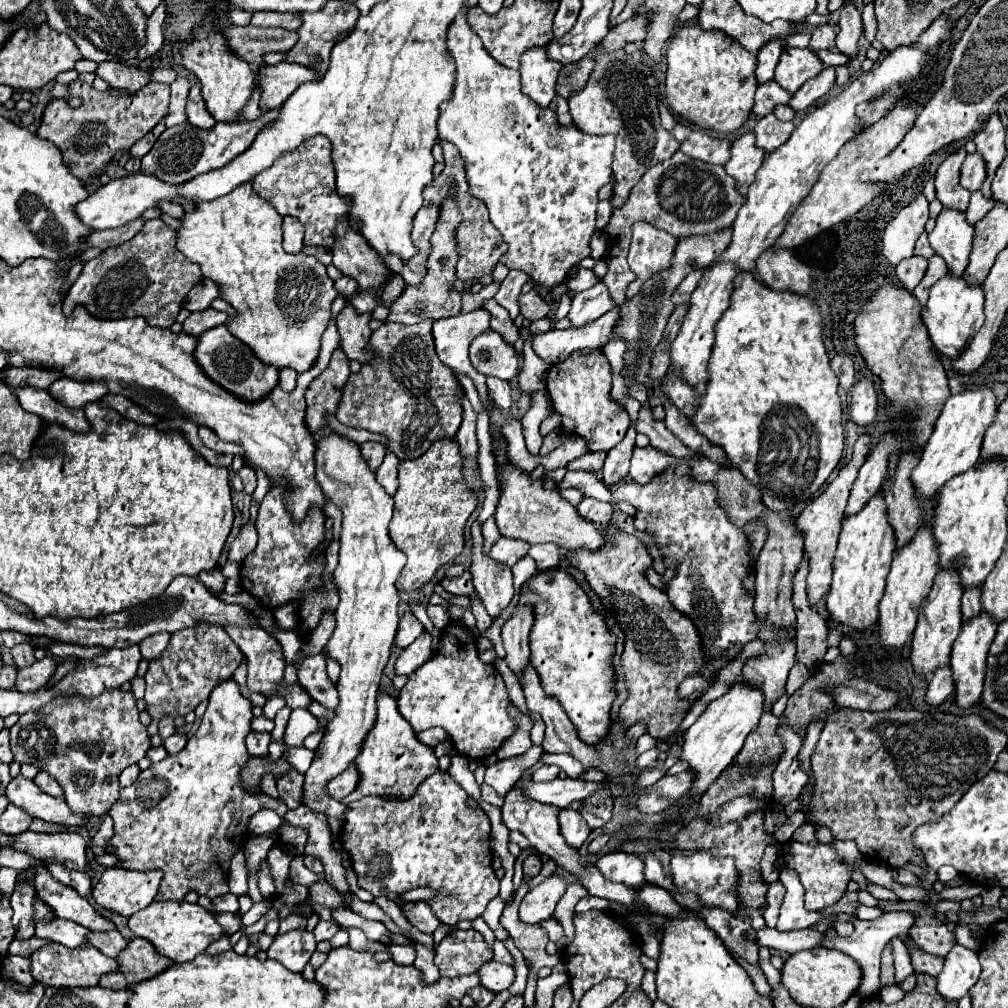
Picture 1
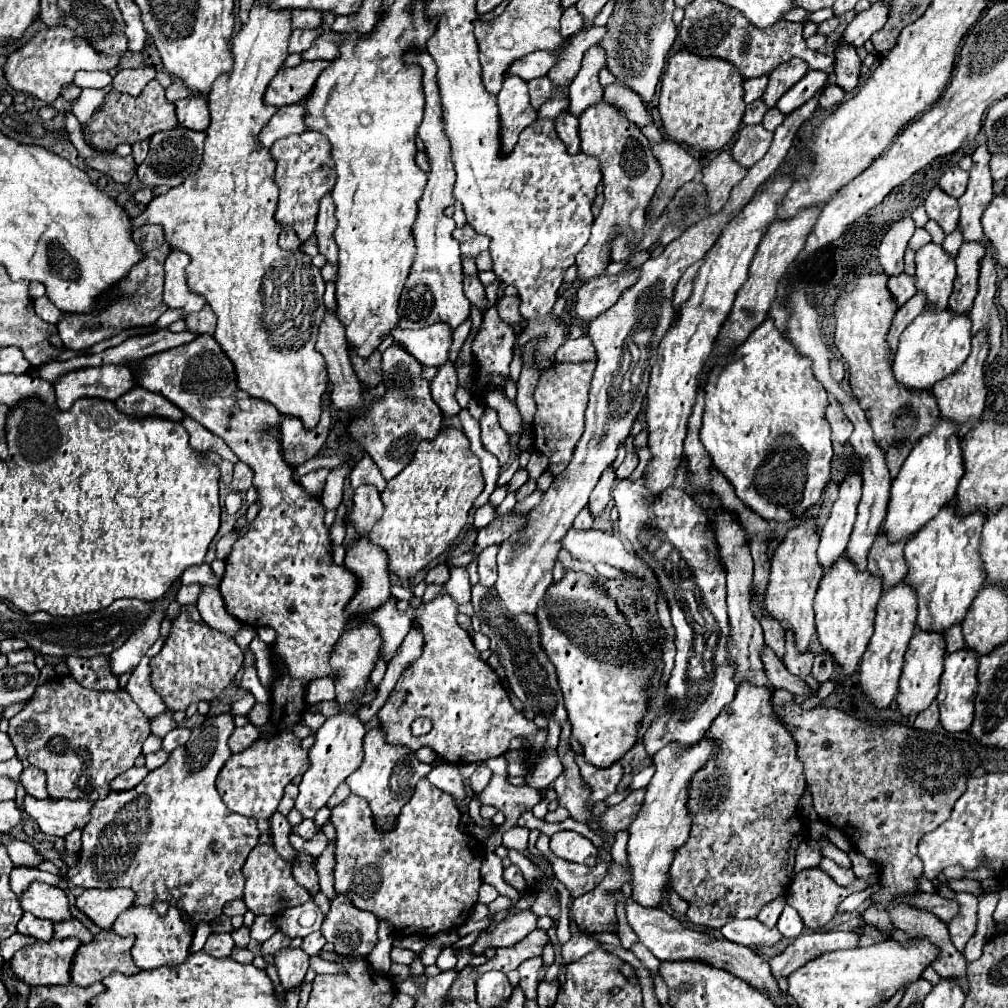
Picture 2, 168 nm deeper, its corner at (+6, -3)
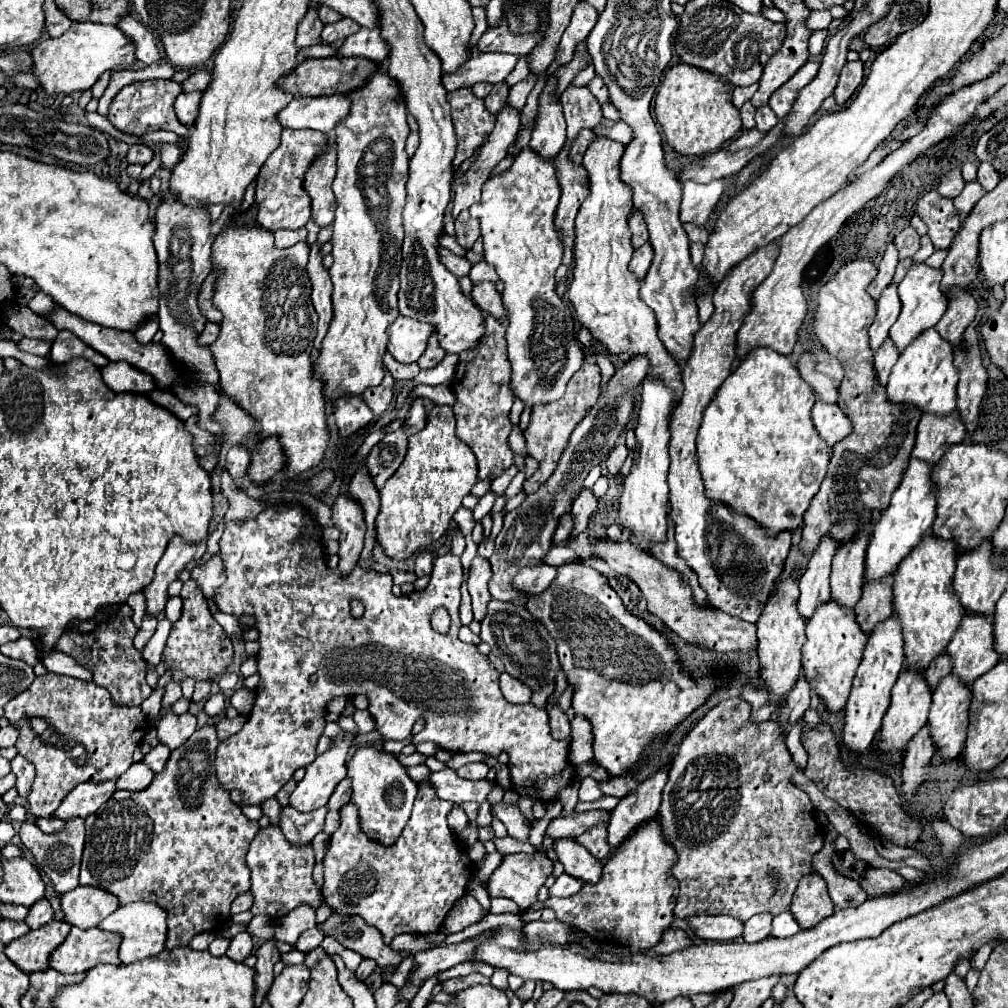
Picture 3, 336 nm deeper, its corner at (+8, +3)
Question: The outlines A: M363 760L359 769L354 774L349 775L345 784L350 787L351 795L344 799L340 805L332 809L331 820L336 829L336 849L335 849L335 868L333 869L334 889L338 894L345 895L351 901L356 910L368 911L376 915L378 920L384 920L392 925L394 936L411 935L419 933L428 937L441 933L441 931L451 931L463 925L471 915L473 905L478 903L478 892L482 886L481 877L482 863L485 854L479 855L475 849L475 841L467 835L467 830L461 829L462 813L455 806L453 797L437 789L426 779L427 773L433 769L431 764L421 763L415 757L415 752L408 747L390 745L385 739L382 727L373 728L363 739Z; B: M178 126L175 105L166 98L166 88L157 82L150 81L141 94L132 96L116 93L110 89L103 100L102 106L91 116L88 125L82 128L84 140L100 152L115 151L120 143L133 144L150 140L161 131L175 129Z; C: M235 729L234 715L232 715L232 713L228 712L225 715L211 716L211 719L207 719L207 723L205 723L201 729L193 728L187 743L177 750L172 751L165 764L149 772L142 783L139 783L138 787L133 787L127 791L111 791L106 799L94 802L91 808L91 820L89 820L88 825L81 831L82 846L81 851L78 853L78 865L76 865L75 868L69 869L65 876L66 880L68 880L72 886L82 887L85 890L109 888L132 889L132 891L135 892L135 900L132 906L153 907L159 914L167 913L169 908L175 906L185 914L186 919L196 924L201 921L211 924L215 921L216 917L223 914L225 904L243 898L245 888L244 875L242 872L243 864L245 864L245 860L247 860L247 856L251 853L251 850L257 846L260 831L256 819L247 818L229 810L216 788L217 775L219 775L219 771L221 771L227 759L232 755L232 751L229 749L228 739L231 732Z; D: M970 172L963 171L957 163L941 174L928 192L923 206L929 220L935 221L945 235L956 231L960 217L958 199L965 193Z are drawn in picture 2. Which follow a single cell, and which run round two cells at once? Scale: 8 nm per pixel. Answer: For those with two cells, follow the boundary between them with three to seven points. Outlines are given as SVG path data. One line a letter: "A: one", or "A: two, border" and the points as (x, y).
A: two, border (425, 777), (416, 783), (396, 823), (386, 832), (374, 826), (368, 804), (352, 794)
B: one
C: one
D: two, border (935, 184), (946, 194), (953, 196), (957, 200)

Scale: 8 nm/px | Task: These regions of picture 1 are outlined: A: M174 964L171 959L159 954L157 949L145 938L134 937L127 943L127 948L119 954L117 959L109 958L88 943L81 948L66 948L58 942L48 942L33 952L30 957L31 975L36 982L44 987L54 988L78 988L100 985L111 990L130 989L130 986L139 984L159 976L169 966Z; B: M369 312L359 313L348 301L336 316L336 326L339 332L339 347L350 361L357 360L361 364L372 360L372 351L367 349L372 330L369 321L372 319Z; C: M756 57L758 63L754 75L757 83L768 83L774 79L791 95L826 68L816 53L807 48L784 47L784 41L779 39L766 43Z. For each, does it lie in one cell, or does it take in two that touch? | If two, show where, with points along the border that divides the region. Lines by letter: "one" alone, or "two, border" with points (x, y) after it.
A: two, border (117, 959), (118, 970), (106, 973), (98, 982), (99, 984)
B: one
C: two, border (784, 47), (773, 70), (774, 78)

